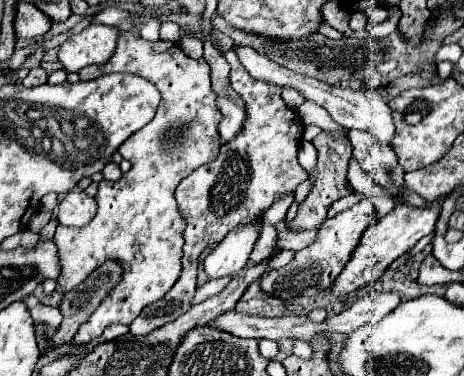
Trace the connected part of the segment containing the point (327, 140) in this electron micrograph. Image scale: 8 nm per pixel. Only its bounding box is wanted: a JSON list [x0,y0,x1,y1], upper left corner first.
[291,131,351,229]

